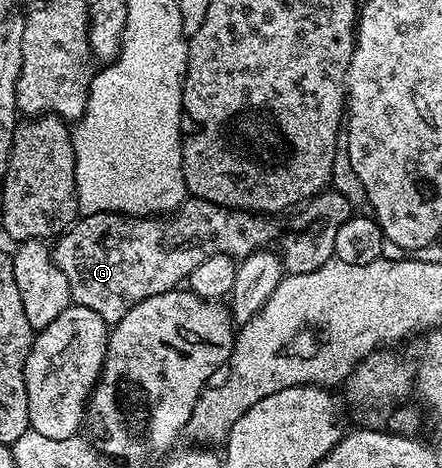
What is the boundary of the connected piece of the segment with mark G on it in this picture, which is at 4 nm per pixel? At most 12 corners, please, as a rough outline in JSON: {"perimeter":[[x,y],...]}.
{"perimeter":[[188,198],[83,214],[51,257],[115,325],[210,256],[260,251],[266,215]]}

